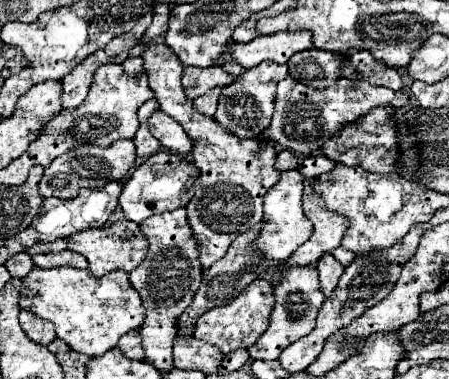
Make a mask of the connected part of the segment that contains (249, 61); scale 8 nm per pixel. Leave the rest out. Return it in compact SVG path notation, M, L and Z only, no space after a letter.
M309 30L275 32L267 36L257 36L251 42L233 42L225 46L221 58L213 66L223 66L231 60L241 64L243 68L253 68L265 60L287 64L293 54L309 48L313 48Z

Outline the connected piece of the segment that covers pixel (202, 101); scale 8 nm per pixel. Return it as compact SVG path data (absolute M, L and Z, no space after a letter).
M213 88L209 94L203 94L195 100L195 108L207 117L213 117L217 110L217 102L223 88Z

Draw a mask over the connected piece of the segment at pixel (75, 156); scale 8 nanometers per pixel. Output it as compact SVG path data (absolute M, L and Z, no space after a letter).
M117 140L113 146L75 146L69 154L61 154L47 168L39 182L39 194L43 198L75 198L81 188L101 188L109 180L123 180L135 164L133 140Z

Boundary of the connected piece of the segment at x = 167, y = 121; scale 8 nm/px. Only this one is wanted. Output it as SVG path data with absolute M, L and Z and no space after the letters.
M157 110L149 116L147 126L151 130L151 134L161 142L163 148L167 148L169 152L187 156L193 148L193 140L189 140L189 136L185 134L185 130L181 128L179 122L175 122L173 118L169 118L165 112Z

